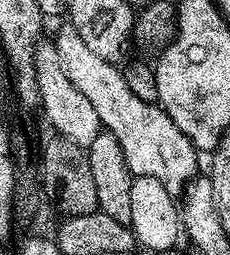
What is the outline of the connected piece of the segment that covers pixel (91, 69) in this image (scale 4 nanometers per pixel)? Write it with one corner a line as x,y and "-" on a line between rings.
63,25
53,36
53,42
69,81
93,105
100,124
117,139
117,145
121,145
125,165
132,176
157,177
157,181
161,181
172,193
182,192
187,182
195,178
195,166
200,159
189,137
173,125
158,102
146,103
139,97
133,97
133,93
129,93
129,85
125,85
122,70
112,60
97,57
97,53
85,49
85,41
81,41
77,29

